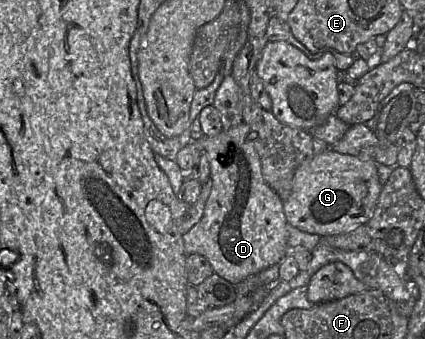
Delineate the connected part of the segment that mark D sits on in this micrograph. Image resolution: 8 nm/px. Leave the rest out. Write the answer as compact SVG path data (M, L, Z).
M242 122L215 136L191 139L178 151L174 160L184 175L198 163L201 152L205 151L208 155L211 191L205 203L201 220L183 235L184 248L187 256L200 254L206 257L214 273L233 285L270 266L279 264L290 253L287 246L288 223L284 214L283 201L263 178L261 162L254 148L255 138L256 133Z

